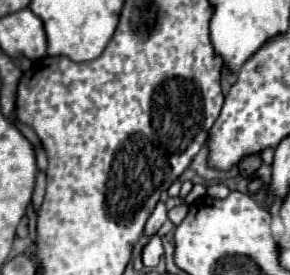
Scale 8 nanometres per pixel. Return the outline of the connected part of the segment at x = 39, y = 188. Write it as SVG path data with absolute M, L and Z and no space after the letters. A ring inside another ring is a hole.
M39 172L37 184L35 184L35 192L33 192L33 206L35 206L35 210L39 210L39 206L43 202L43 194L45 194L45 174Z

